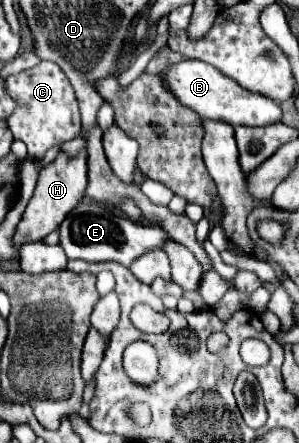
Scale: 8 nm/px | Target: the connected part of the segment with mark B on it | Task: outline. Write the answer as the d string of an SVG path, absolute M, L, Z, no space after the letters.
M183 59L179 63L173 63L169 69L165 69L161 77L167 91L171 91L175 99L179 99L179 103L195 111L201 119L217 119L217 121L231 123L233 127L235 125L251 125L251 127L269 125L281 119L281 109L275 101L239 87L233 79L219 73L209 63L203 63L197 59Z

